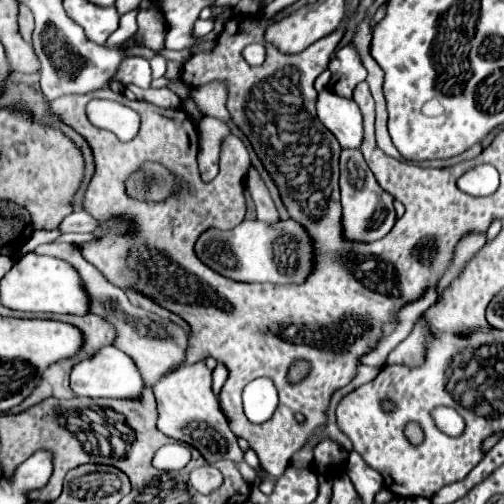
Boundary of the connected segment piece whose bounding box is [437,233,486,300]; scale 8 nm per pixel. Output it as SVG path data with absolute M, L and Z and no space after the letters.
M472 233L463 238L456 247L454 258L450 266L446 269L437 288L438 299L441 298L443 289L448 287L457 278L464 265L478 253L486 243L486 235L481 233Z

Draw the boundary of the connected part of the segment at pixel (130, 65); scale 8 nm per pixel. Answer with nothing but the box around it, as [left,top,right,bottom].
[111,57,151,89]

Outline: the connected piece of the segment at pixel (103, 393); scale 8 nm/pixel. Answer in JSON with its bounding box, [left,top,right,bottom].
[71,347,143,399]

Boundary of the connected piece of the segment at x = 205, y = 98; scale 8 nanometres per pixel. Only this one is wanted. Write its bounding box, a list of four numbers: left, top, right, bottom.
[191,81,229,121]

